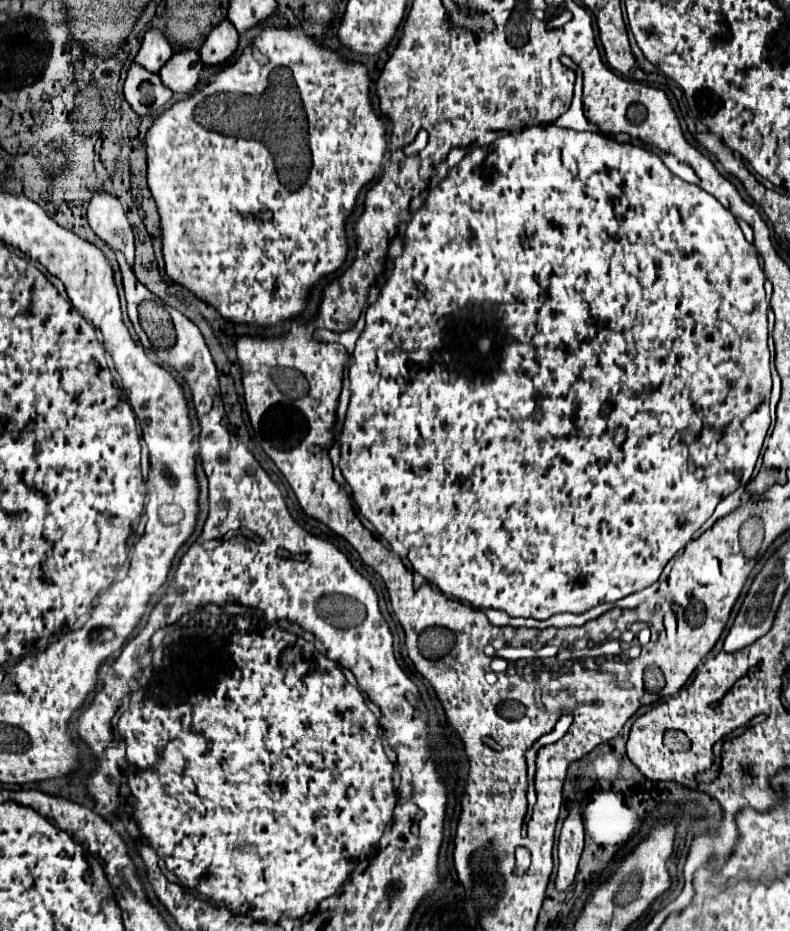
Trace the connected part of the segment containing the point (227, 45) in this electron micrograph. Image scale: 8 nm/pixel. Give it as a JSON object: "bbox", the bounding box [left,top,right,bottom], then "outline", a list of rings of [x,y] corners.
{"bbox":[200,20,238,66],"outline":[[[222,20],[214,30],[208,34],[204,46],[200,48],[200,58],[206,66],[218,66],[232,58],[238,48],[238,32],[230,26],[228,20]]]}

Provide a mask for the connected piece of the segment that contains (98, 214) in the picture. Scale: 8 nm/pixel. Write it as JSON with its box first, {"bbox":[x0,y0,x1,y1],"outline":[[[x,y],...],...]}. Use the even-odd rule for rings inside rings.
{"bbox":[88,192,134,266],"outline":[[[96,192],[88,206],[88,222],[94,234],[114,252],[122,252],[126,262],[134,266],[134,236],[126,220],[122,204],[106,192]]]}

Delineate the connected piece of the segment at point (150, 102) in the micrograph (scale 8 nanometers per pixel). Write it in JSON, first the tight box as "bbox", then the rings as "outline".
{"bbox":[124,64,172,116],"outline":[[[132,64],[124,82],[124,98],[138,116],[148,116],[158,112],[172,98],[172,94],[166,86],[162,86],[158,74],[150,74],[148,70]]]}

